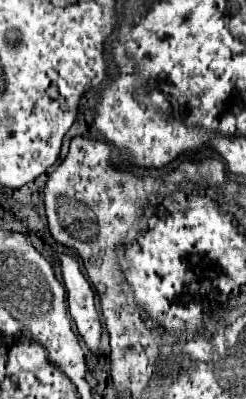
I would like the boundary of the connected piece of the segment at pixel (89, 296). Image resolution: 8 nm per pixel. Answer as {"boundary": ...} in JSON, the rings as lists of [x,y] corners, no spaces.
{"boundary":[[[73,256],[61,258],[61,274],[67,288],[69,314],[77,326],[77,334],[87,344],[87,348],[95,354],[101,342],[101,320],[95,310],[95,292],[87,278],[81,274],[79,264]]]}

